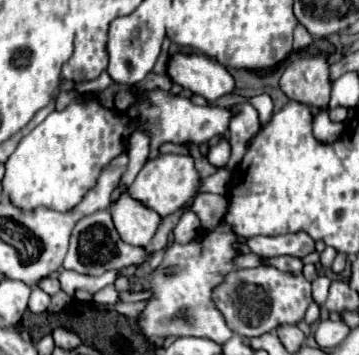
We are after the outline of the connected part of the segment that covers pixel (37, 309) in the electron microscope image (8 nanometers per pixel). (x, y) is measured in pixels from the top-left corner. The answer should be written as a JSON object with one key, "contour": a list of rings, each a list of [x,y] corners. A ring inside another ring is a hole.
{"contour":[[[33,289],[31,297],[29,297],[29,311],[31,313],[43,313],[49,307],[51,297],[47,293],[43,293],[43,289]]]}

